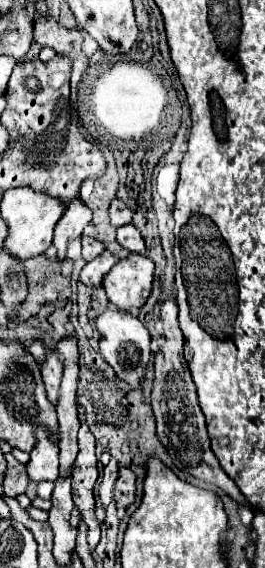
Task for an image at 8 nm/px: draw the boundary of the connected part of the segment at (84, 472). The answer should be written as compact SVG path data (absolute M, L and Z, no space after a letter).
M77 403L81 429L79 429L79 453L73 465L73 503L81 511L81 519L89 527L91 549L99 543L99 523L95 516L93 485L97 481L97 459L95 459L95 437L87 429L85 410Z

